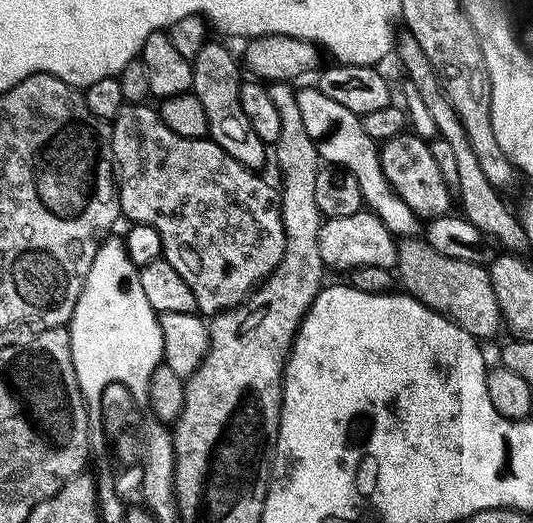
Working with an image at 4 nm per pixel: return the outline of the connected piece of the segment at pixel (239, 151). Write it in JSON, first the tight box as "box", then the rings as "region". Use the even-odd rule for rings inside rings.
{"box":[192,40,255,159],"region":[[[214,40],[207,41],[205,46],[192,60],[193,87],[192,93],[198,97],[204,108],[206,117],[206,129],[209,141],[222,149],[231,158],[245,159],[246,146],[255,145],[254,129],[248,124],[248,116],[244,116],[238,88],[238,66],[234,58],[222,46],[217,46]]]}

